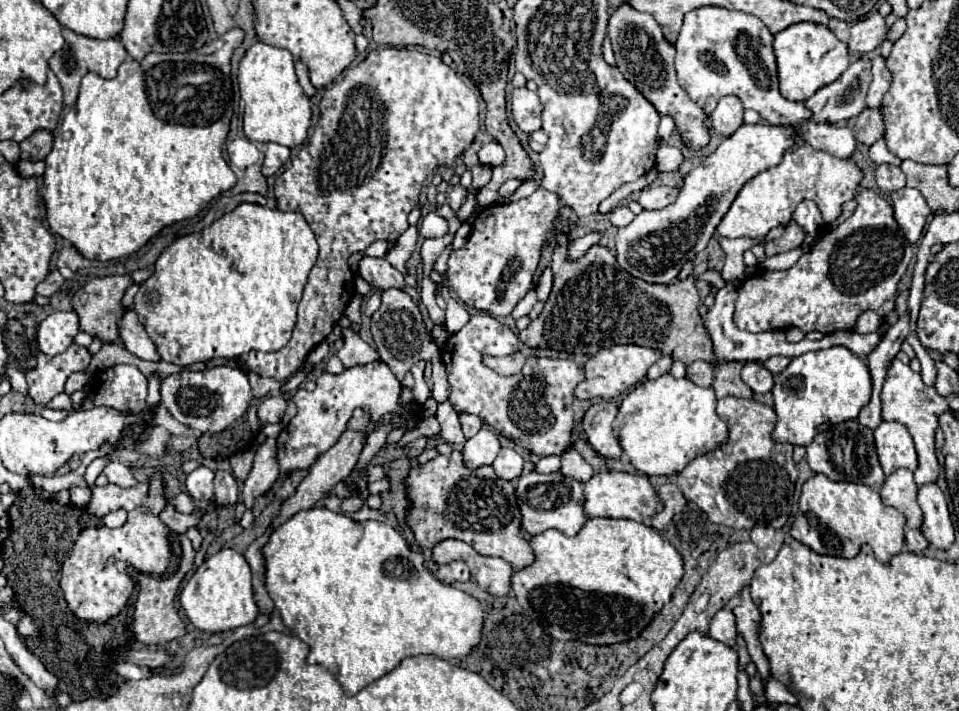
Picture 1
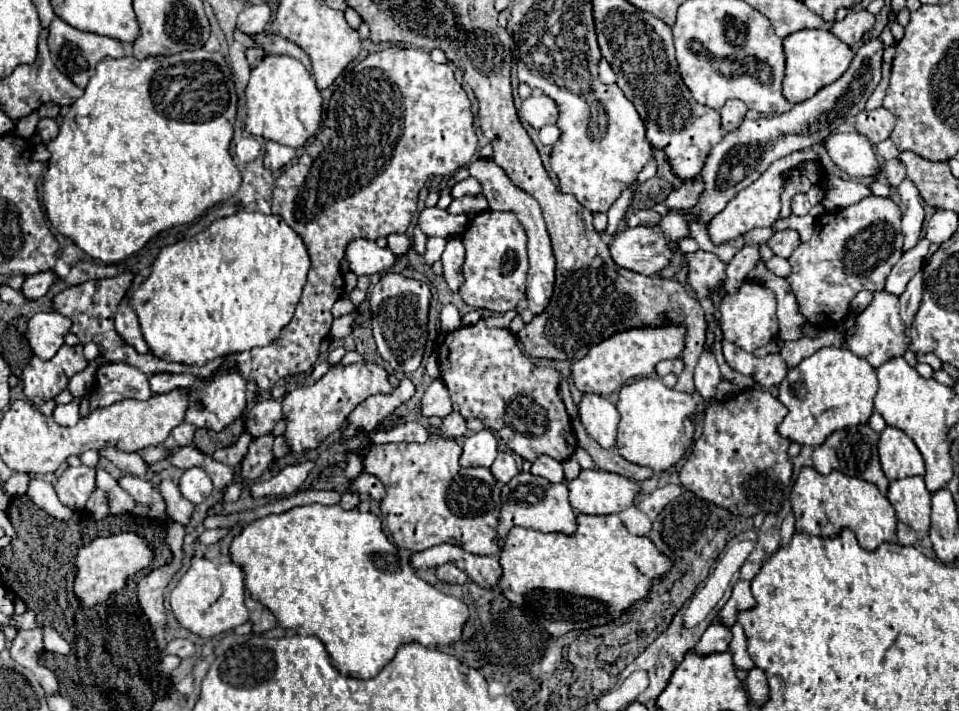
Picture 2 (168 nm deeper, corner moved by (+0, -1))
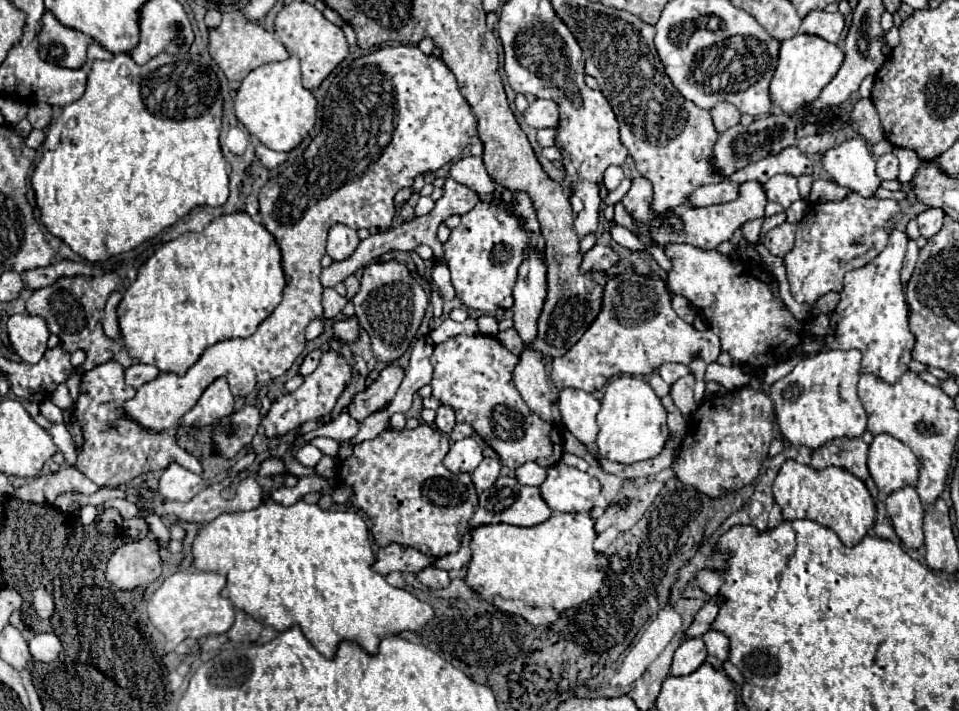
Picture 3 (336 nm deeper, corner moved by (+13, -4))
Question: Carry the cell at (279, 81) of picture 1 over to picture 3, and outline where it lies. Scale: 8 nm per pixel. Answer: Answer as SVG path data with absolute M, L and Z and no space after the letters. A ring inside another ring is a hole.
M299 59L267 63L253 69L237 89L235 115L265 147L273 151L291 151L299 147L313 129L317 115L317 101L313 93L301 85Z

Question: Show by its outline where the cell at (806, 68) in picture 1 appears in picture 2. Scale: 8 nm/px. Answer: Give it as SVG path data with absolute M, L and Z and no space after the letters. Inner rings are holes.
M828 28L800 30L790 34L784 40L784 52L786 52L786 76L782 84L782 94L790 104L804 102L806 98L812 98L822 86L828 86L834 80L838 80L848 70L854 58L850 46L838 40Z

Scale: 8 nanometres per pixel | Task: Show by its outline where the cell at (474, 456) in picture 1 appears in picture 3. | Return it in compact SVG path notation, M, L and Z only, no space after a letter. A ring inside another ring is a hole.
M475 437L455 441L443 459L443 465L453 473L473 473L481 463L481 447Z

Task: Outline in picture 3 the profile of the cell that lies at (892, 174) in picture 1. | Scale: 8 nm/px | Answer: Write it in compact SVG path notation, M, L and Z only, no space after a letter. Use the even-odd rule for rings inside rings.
M887 153L887 155L881 155L877 159L877 177L883 179L883 181L893 181L897 179L897 173L899 173L899 161L893 153Z

